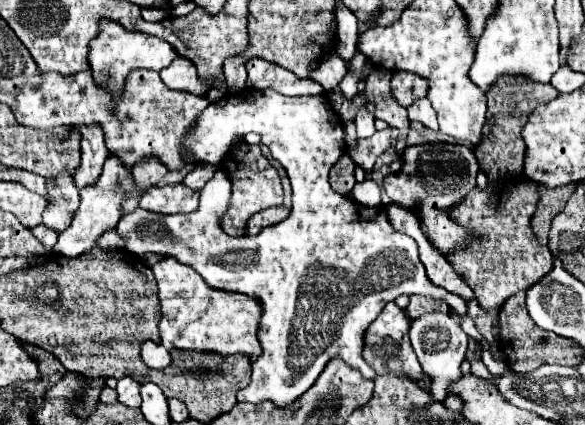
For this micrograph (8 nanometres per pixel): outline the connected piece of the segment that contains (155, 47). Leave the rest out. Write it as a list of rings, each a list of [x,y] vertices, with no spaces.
[[[102,21],[100,23],[100,33],[96,39],[90,41],[90,55],[88,63],[94,73],[94,79],[98,85],[104,85],[112,95],[120,95],[124,89],[124,81],[130,71],[138,67],[146,67],[152,71],[162,71],[176,59],[176,51],[172,45],[168,45],[164,39],[140,33],[140,31],[126,31],[122,25],[114,21]]]

